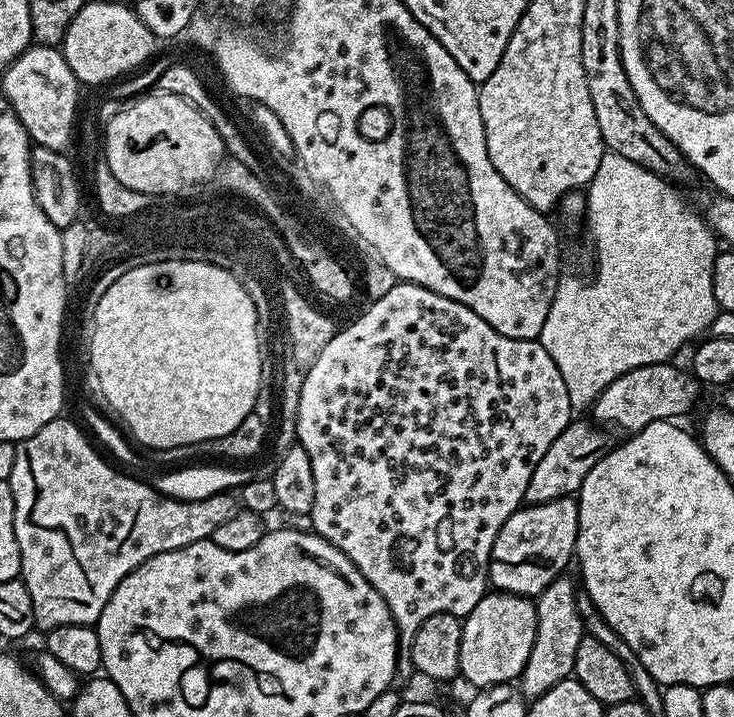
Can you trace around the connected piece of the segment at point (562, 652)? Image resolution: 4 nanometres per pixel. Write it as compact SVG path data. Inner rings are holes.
M565 574L554 578L554 582L550 582L550 586L546 586L546 590L542 590L542 594L534 600L534 650L530 650L530 658L526 658L526 666L518 681L521 694L529 701L537 700L542 694L546 694L546 690L558 686L558 682L569 679L574 673L574 657L578 654L578 642L582 642L586 633L576 601L578 584L575 579L572 581L570 576Z

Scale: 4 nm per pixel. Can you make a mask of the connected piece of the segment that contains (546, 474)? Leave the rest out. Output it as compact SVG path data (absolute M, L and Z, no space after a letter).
M573 419L572 423L566 426L566 430L562 430L562 434L558 434L558 438L554 438L554 442L550 442L550 450L546 450L546 454L542 454L542 462L538 462L538 466L534 466L530 486L526 486L524 499L527 503L554 502L554 498L579 493L586 474L590 474L590 470L594 470L594 466L602 459L609 447L608 436L604 433L607 431L595 423L585 420Z

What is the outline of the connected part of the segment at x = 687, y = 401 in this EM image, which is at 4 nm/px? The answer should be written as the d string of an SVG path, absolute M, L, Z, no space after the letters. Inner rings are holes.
M665 362L651 364L650 366L638 366L638 370L630 370L622 374L622 378L614 378L602 394L598 394L596 401L592 403L590 416L593 421L601 425L613 424L621 428L624 434L641 432L650 422L659 420L675 421L676 416L684 416L696 404L700 396L702 385L691 371L675 368L675 363Z

